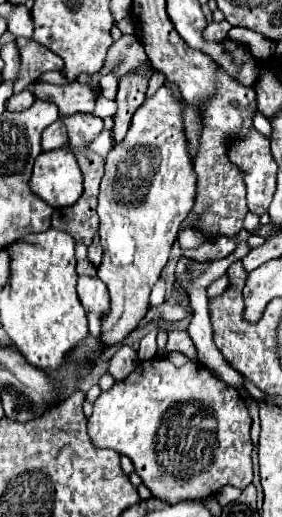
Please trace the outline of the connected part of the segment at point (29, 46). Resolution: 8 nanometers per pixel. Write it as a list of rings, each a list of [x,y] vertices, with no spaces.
[[[20,38],[18,48],[22,56],[22,68],[20,68],[20,76],[16,78],[16,92],[30,86],[42,72],[62,68],[60,56],[56,56],[54,52],[50,52],[48,48],[44,48],[32,38],[30,40]]]

